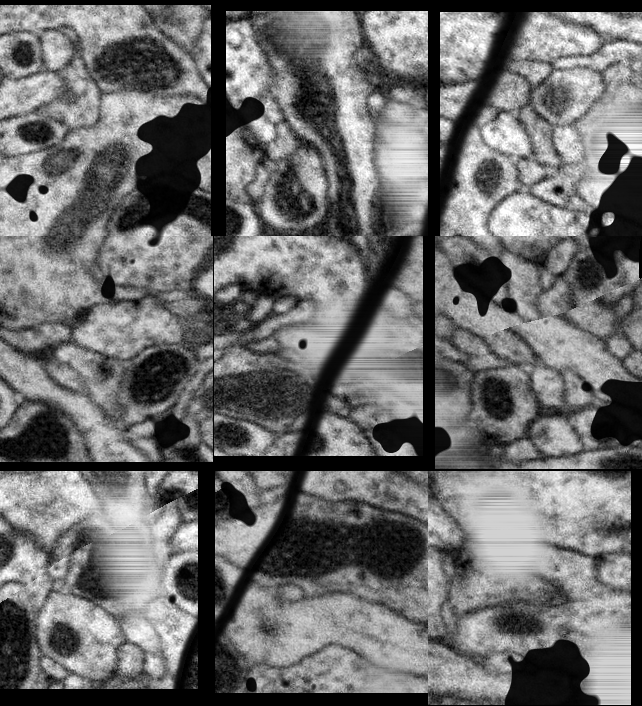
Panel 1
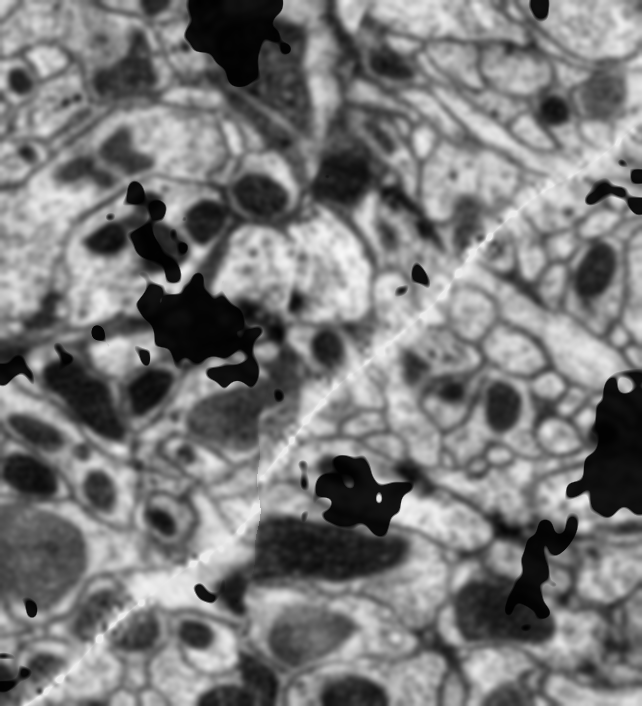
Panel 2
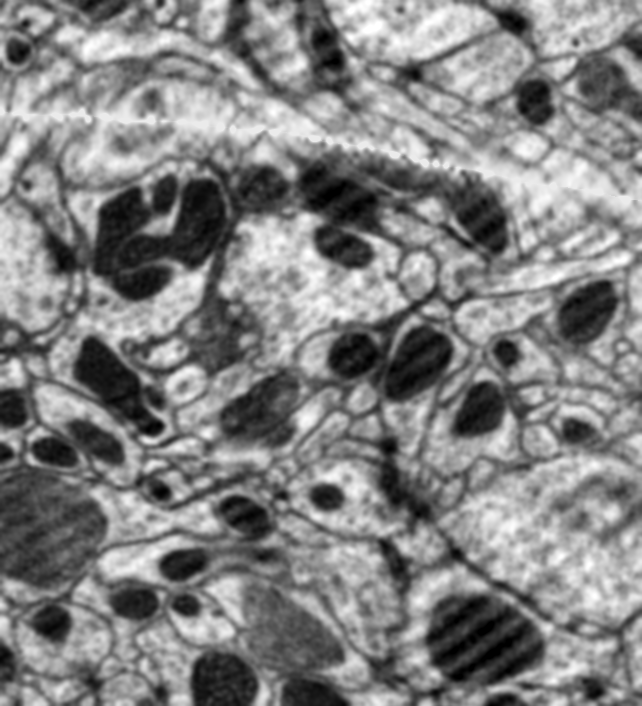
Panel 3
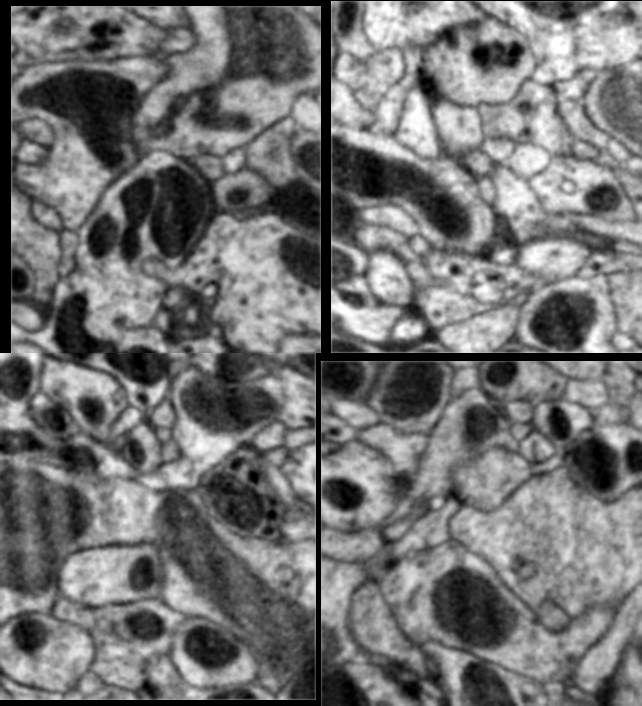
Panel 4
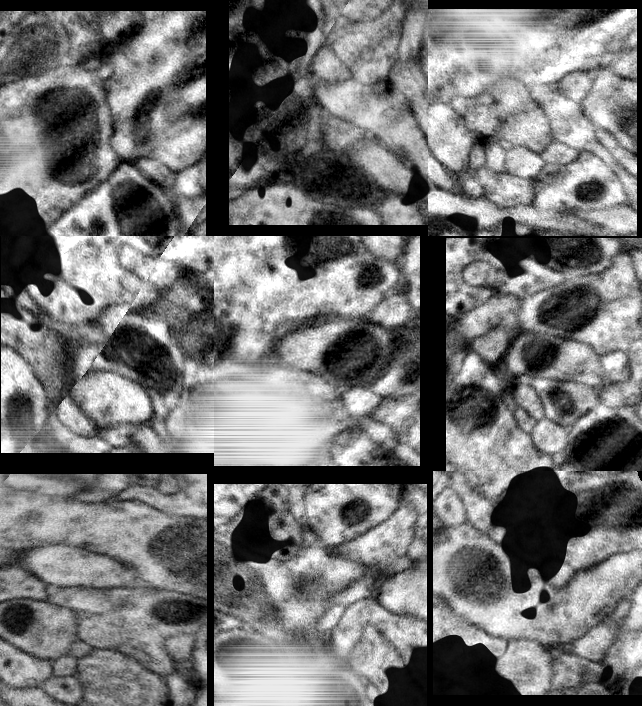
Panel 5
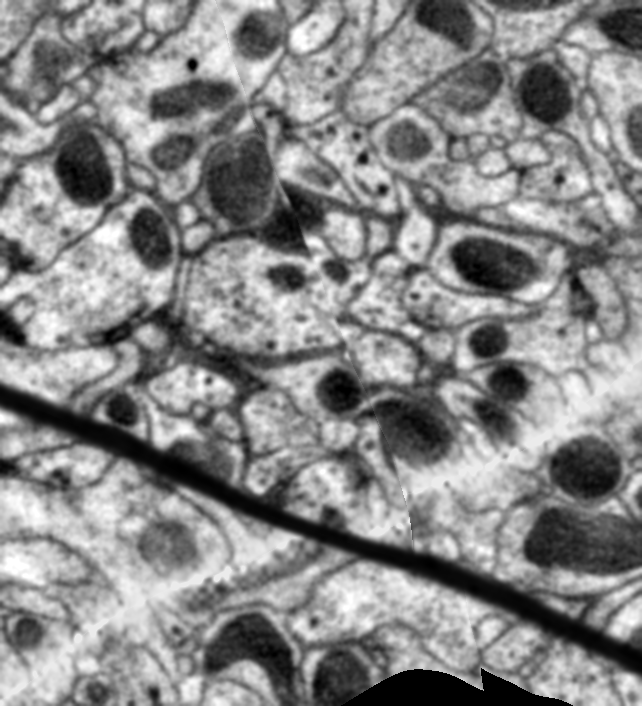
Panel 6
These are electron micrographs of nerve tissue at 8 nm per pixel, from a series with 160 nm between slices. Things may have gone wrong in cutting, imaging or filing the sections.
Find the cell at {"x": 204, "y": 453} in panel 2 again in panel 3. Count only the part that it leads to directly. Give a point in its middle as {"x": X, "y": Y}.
{"x": 190, "y": 448}

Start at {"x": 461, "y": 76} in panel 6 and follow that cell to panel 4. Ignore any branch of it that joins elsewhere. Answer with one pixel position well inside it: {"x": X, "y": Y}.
{"x": 533, "y": 117}

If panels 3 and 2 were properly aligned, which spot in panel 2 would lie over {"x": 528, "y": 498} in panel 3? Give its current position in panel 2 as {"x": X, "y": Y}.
{"x": 538, "y": 490}

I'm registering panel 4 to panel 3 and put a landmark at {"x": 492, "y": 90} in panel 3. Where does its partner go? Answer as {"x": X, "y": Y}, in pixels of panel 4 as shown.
{"x": 502, "y": 97}

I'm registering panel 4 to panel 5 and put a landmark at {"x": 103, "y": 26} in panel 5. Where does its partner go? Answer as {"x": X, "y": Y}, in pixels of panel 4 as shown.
{"x": 135, "y": 19}

